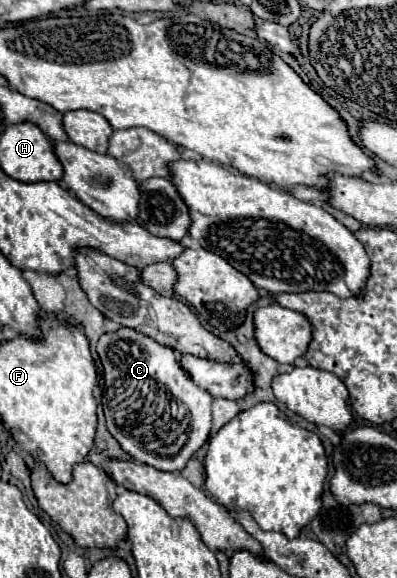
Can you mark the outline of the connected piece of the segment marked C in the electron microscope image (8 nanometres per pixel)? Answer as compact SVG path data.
M131 328L103 334L97 342L97 354L103 362L103 408L109 434L139 464L153 466L161 472L181 472L189 458L209 440L211 434L211 394L199 388L179 366L179 354L159 346L149 336Z

